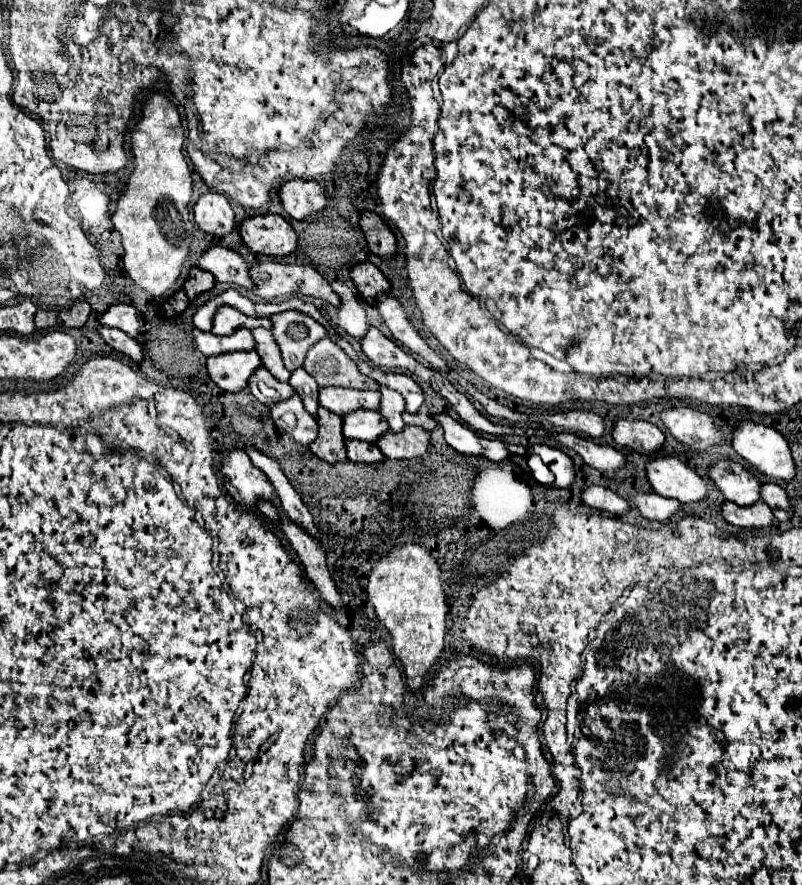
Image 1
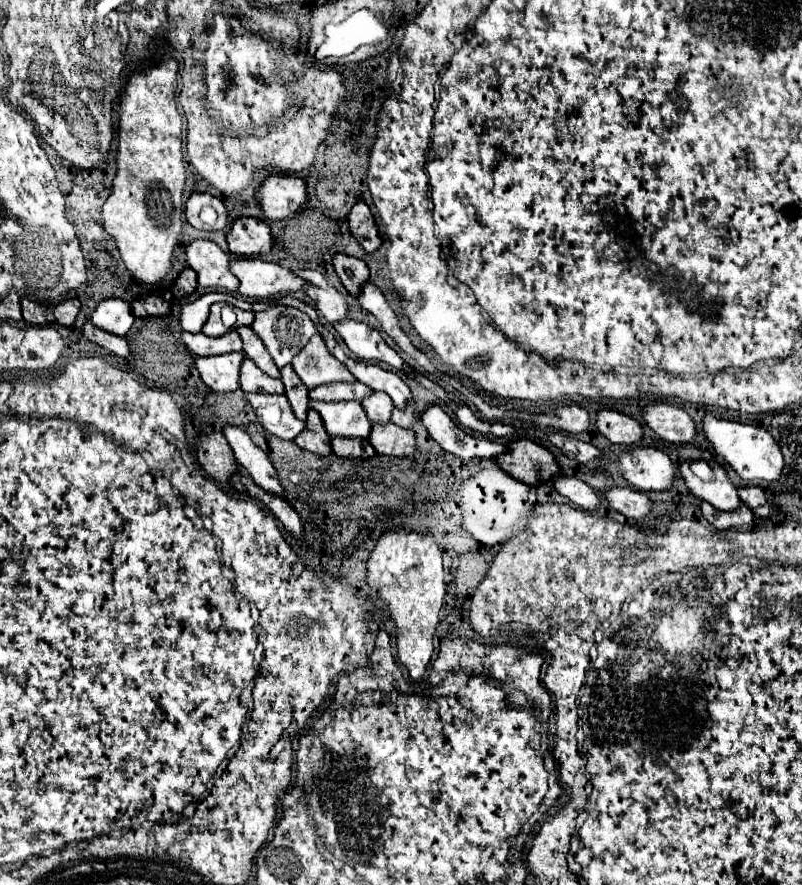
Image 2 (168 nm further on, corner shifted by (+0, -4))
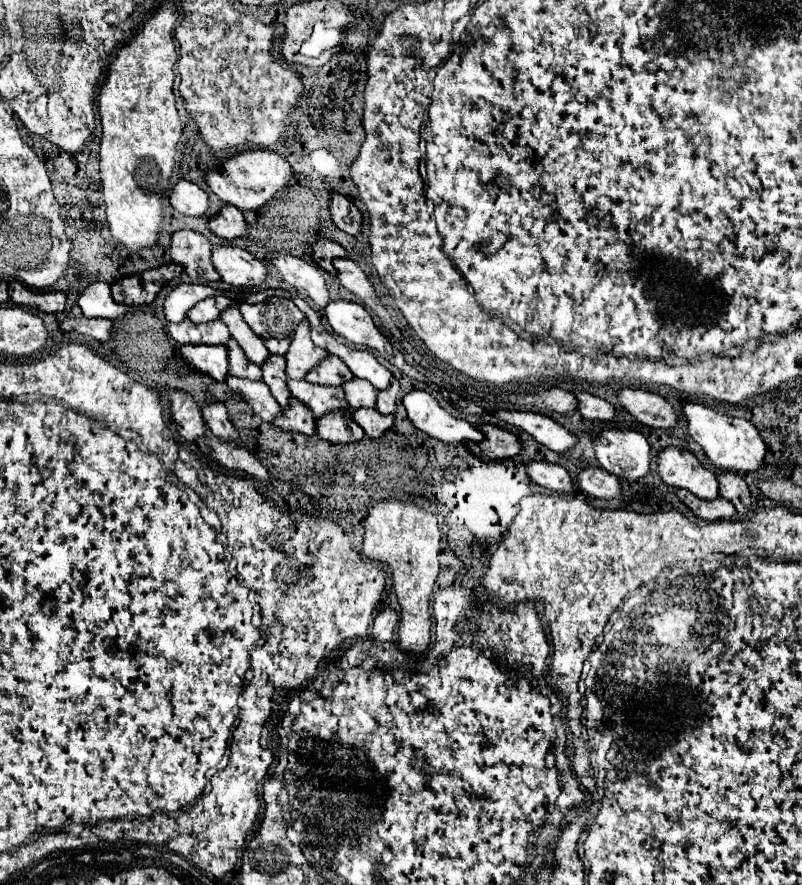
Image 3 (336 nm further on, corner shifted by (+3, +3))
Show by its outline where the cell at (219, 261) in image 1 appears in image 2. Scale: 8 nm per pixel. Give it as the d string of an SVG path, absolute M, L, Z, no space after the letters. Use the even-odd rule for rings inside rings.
M191 241L185 245L187 265L197 273L197 283L203 287L221 287L235 291L239 281L229 271L229 257L213 241Z

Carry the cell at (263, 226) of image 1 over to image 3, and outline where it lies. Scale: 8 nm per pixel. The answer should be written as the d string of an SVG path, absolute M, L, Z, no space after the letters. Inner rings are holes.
M228 204L222 208L222 212L218 216L214 216L210 220L210 230L224 240L234 240L234 238L246 236L248 224L244 220L244 214L236 206Z

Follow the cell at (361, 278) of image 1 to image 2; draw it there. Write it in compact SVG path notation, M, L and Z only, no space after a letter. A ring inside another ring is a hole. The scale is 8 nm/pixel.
M335 253L333 255L333 269L339 275L343 287L353 297L357 297L359 291L361 291L361 285L365 281L369 281L369 269L357 257L349 257L349 255L343 255L343 253Z

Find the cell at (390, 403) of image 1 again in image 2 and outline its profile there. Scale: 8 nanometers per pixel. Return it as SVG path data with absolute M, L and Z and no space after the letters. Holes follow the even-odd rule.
M373 391L371 395L367 395L361 401L361 407L365 411L365 415L373 421L373 423L387 423L393 411L393 403L391 399L387 399L387 395L383 395L381 391Z

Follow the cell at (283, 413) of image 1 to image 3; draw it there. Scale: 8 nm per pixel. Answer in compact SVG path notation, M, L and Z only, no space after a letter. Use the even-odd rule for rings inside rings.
M228 376L226 384L230 386L230 390L240 394L264 422L274 422L276 416L282 416L280 404L274 400L270 388L264 382Z

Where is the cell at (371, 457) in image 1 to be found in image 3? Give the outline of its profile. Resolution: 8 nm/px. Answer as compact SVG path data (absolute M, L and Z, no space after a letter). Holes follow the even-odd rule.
M342 412L318 418L316 432L320 438L334 442L334 444L360 442L364 438L364 430L352 420L350 414L342 414Z

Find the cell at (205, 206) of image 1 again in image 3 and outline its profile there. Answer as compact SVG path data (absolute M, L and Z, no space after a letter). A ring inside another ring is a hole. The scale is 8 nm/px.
M180 180L170 192L170 204L184 216L204 216L210 206L210 200L198 184Z

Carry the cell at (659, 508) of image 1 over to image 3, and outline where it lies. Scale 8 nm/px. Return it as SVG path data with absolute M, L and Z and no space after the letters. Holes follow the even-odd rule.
M592 466L584 468L578 476L578 484L582 490L600 500L614 500L622 494L620 480L610 472L606 472L604 468L592 468Z

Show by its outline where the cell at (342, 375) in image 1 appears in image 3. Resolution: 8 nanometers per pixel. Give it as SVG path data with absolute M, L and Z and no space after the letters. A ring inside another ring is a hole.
M302 320L300 326L296 328L296 334L292 336L292 344L286 352L288 378L292 378L292 380L304 378L310 372L310 368L320 364L326 356L328 356L328 352L324 352L324 348L316 346L310 338L310 322Z

